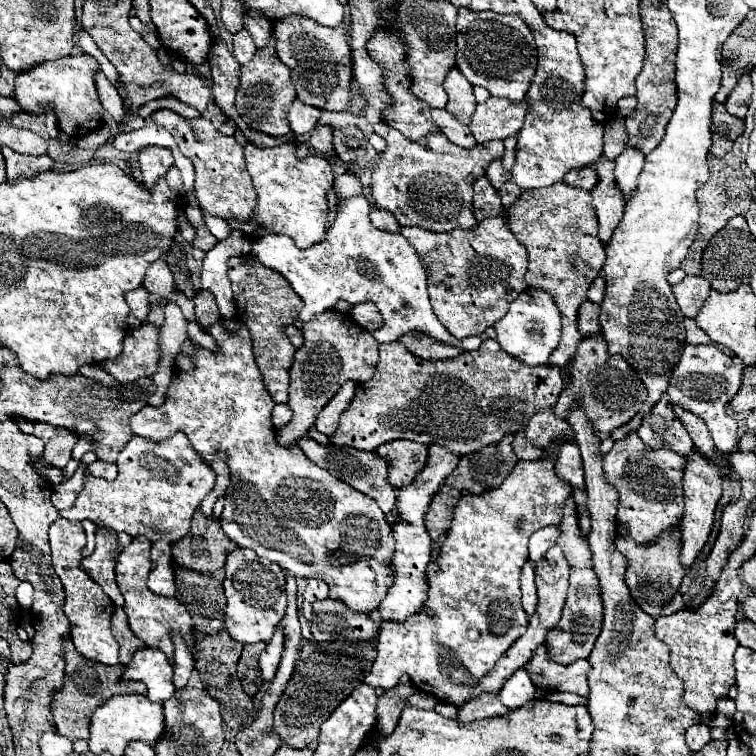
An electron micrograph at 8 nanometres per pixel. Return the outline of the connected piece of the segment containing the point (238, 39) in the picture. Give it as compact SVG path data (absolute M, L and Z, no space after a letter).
M241 30L241 32L237 32L237 34L233 36L233 56L235 56L241 64L247 64L247 62L253 58L255 52L257 52L255 42L253 42L253 38L251 38L245 30Z

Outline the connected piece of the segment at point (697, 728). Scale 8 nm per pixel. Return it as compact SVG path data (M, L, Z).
M695 724L687 730L687 746L697 752L701 750L707 742L711 740L711 728L709 726L703 726L703 724Z

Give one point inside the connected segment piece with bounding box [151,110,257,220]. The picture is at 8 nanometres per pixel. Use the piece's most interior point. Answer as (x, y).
(223, 185)

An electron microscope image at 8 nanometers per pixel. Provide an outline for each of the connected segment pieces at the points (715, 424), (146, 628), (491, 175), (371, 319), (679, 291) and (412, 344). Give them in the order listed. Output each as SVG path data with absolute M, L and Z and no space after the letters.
M687 344L669 380L667 394L671 402L701 416L713 436L715 448L721 448L721 452L733 452L733 448L737 448L737 422L725 414L725 406L739 392L743 370L745 364L737 360L737 356L727 356L713 344L701 344L701 346Z
M133 538L133 542L123 548L117 566L115 566L115 576L117 576L117 586L121 590L121 594L125 596L125 614L129 618L129 626L135 632L135 636L139 636L147 646L155 646L159 650L163 650L171 662L173 656L173 644L169 638L169 632L183 632L183 636L187 636L187 640L191 640L191 632L193 632L193 620L189 616L189 612L183 608L183 604L179 604L177 598L163 598L163 596L155 596L149 592L147 588L147 576L149 576L149 566L151 566L151 558L149 558L149 550L151 550L151 542L145 538Z
M499 158L499 160L493 160L493 162L489 164L489 168L487 168L487 178L489 178L489 182L493 184L493 188L497 188L497 190L509 180L509 172L503 168L501 158Z
M371 302L355 304L353 310L351 310L351 316L355 318L355 322L357 322L361 328L365 328L365 330L369 330L369 332L381 328L381 324L383 324L383 318L379 316L379 310L377 310L375 304L371 304Z
M685 276L677 286L673 286L673 296L687 318L695 318L709 296L709 282L701 276Z
M419 332L403 336L399 342L405 344L407 350L411 350L415 356L419 356L423 360L449 360L449 358L455 358L455 356L463 354L461 348L439 342L439 340L433 340L427 334L419 334Z

